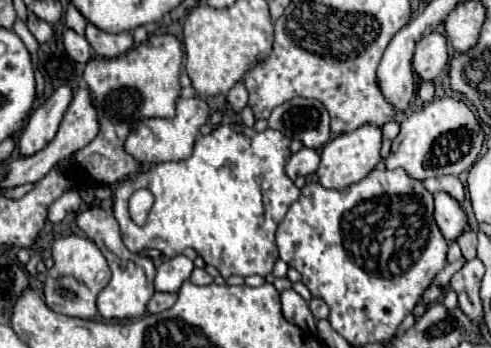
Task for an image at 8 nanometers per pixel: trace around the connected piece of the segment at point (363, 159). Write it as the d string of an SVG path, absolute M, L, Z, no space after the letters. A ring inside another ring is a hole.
M365 122L363 126L359 126L353 132L345 132L333 140L329 140L323 146L321 152L321 166L319 166L319 182L325 188L347 188L349 184L355 184L359 180L363 180L379 162L381 162L381 142L383 142L383 134L381 128Z

